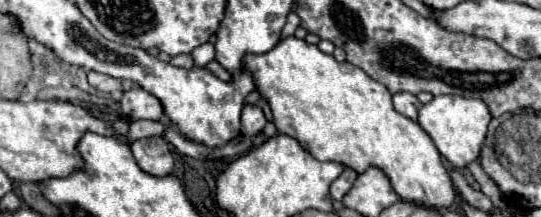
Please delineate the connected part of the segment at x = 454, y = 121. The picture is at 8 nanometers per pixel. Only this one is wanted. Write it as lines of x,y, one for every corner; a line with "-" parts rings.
448,94
434,96
434,100
418,112
418,124
426,130
426,134
434,140
440,154
454,168
464,168
480,158
480,150
486,140
490,120
492,114
488,106
478,98
466,98
466,96
448,96

